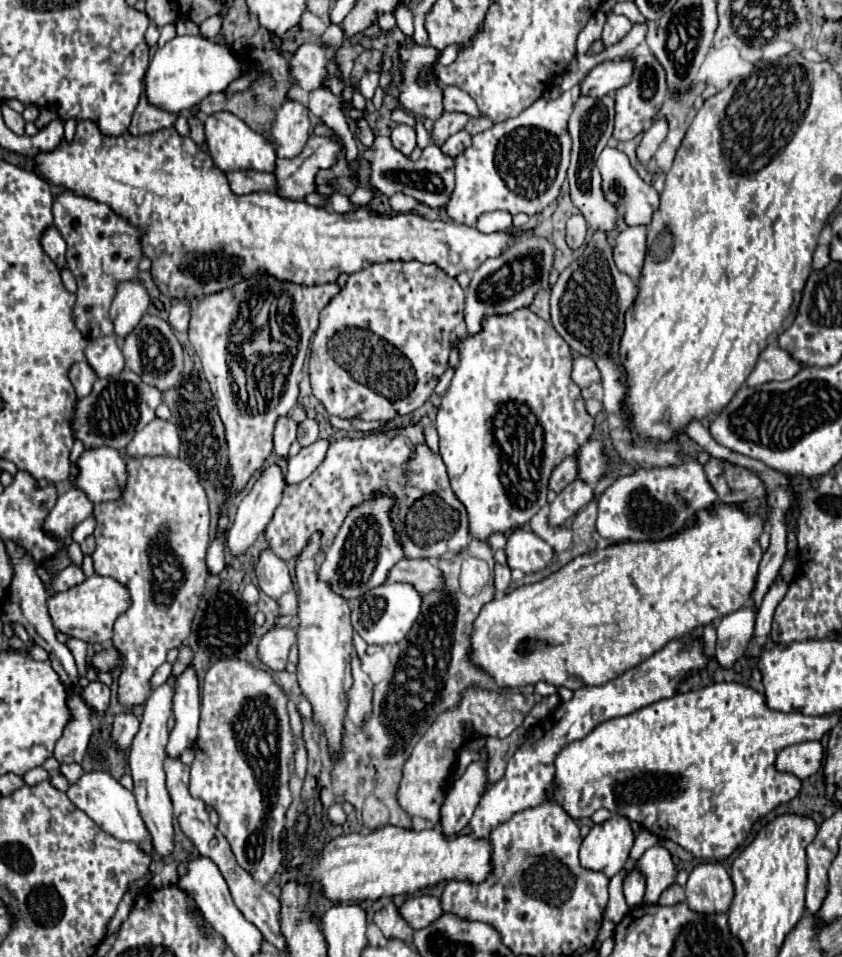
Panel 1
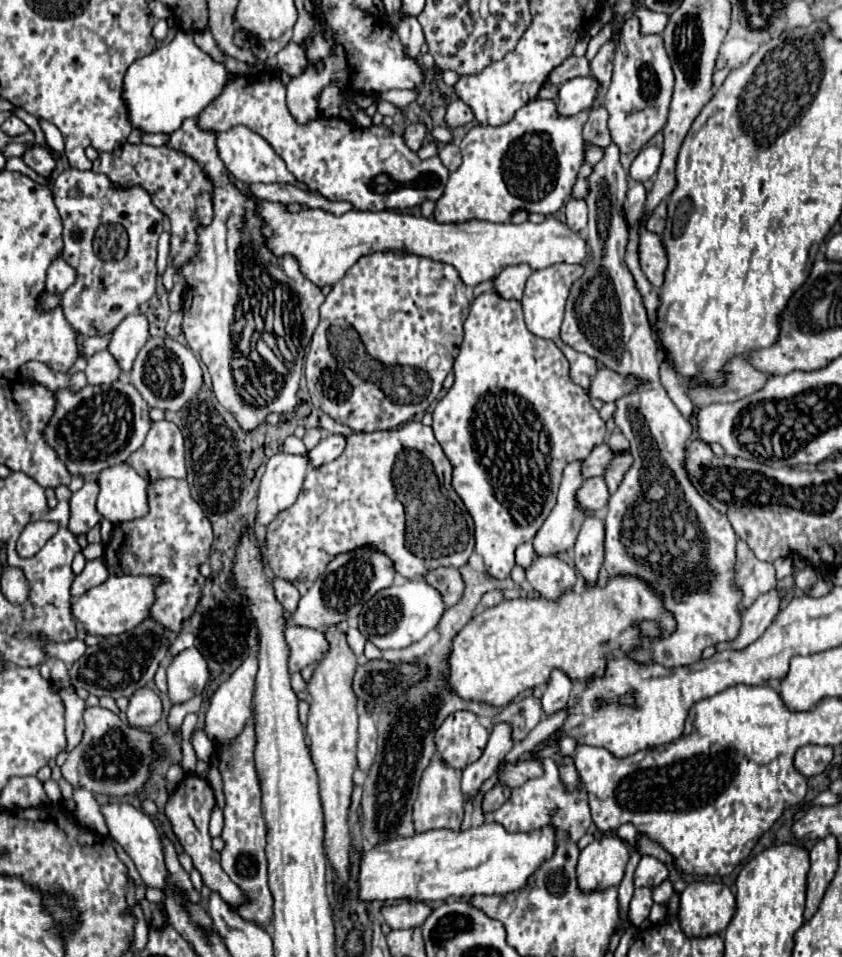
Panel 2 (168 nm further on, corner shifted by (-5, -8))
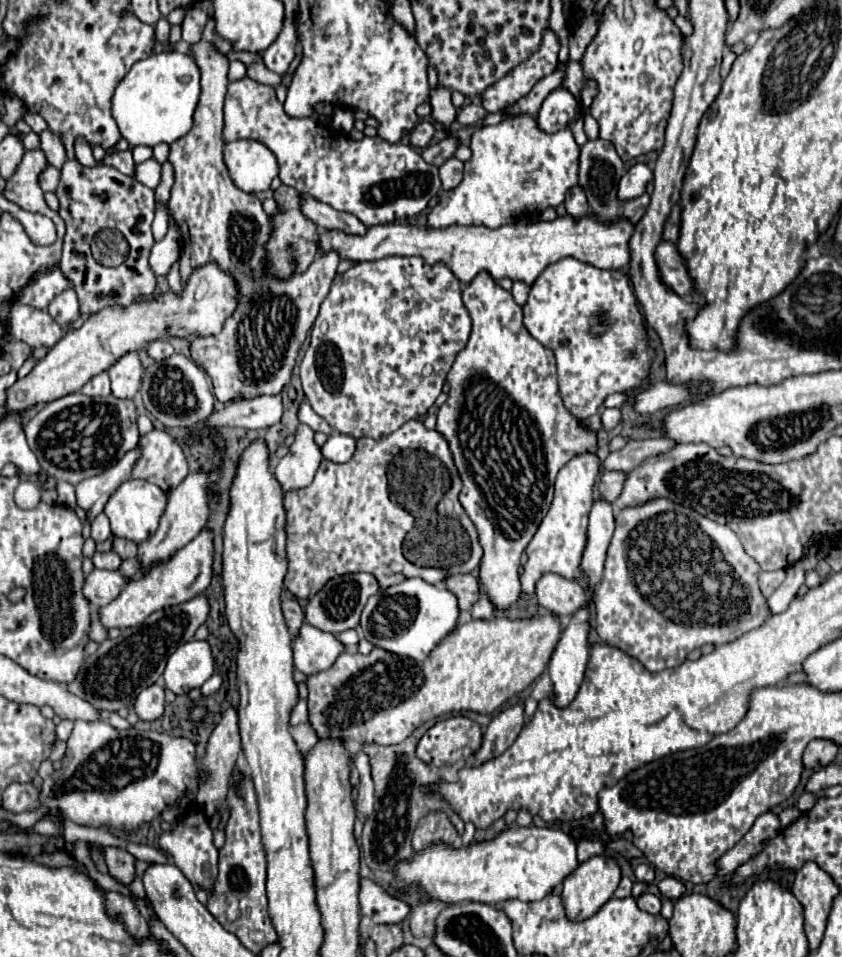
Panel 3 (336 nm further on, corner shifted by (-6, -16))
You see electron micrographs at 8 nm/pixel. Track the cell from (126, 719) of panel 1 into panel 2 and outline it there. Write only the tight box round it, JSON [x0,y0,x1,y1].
[127,688,163,728]

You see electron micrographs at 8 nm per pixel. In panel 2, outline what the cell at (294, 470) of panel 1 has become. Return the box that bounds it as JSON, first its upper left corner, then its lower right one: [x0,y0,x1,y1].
[309,434,345,466]

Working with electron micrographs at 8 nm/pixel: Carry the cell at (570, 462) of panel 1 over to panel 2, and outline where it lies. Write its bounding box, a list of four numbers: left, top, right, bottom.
[583,444,615,478]

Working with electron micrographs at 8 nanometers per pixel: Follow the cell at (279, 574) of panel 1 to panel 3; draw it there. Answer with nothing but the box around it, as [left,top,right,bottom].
[282,598,304,636]

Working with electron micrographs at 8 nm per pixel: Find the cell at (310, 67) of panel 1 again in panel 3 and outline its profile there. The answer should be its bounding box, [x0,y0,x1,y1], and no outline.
[262,18,298,76]

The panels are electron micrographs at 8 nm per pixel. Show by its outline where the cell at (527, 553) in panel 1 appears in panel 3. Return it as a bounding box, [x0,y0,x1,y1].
[536,574,586,616]

